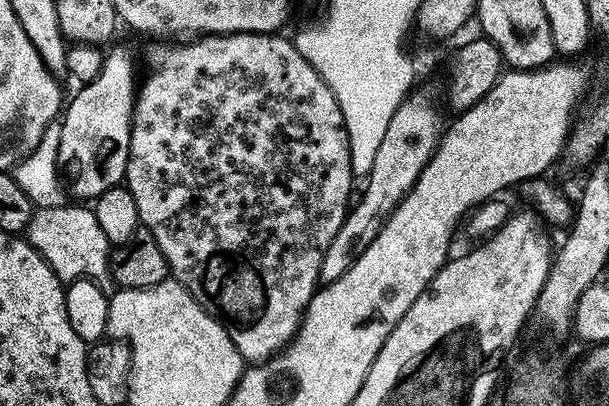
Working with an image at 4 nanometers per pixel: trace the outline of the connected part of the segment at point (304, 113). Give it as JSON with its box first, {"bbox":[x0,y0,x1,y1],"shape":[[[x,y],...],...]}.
{"bbox":[126,33,354,364],"shape":[[[274,33],[274,34],[209,34],[209,35],[207,35],[207,36],[200,36],[200,37],[197,37],[197,38],[196,38],[196,39],[195,39],[195,40],[188,40],[188,43],[186,43],[186,44],[185,44],[185,46],[160,46],[160,47],[158,47],[158,48],[157,48],[157,50],[156,50],[156,51],[154,51],[154,52],[153,52],[153,54],[152,54],[152,66],[153,66],[153,70],[152,70],[152,75],[150,75],[150,76],[149,76],[149,78],[148,78],[148,79],[146,79],[146,80],[145,80],[145,82],[144,82],[144,79],[143,79],[143,81],[141,81],[141,82],[140,82],[140,83],[139,83],[139,86],[138,86],[138,93],[137,93],[137,96],[136,96],[136,106],[135,106],[135,108],[134,108],[134,109],[133,109],[133,110],[132,110],[132,132],[131,132],[131,134],[130,134],[130,156],[129,156],[129,157],[128,157],[128,172],[127,172],[127,175],[126,175],[126,187],[127,187],[127,188],[128,188],[128,190],[129,190],[129,192],[131,192],[131,193],[132,193],[132,194],[133,194],[133,198],[134,198],[134,202],[135,202],[135,204],[136,204],[136,205],[137,205],[137,216],[138,216],[138,218],[139,218],[139,221],[140,221],[140,222],[141,222],[141,223],[143,223],[143,225],[144,225],[144,226],[145,226],[145,227],[146,227],[146,228],[147,228],[147,230],[149,230],[149,231],[150,231],[150,233],[151,233],[151,234],[152,234],[152,235],[153,235],[153,236],[154,236],[154,240],[158,240],[158,248],[162,248],[162,256],[166,256],[166,260],[167,260],[167,261],[168,261],[168,268],[169,268],[169,271],[170,271],[170,274],[171,274],[171,277],[172,277],[172,278],[173,278],[173,279],[176,279],[176,280],[177,280],[177,281],[178,281],[178,282],[180,282],[180,283],[181,283],[181,285],[183,285],[183,286],[184,286],[184,287],[185,287],[185,289],[187,289],[187,290],[188,290],[188,291],[189,291],[189,293],[191,293],[191,294],[192,294],[192,296],[193,296],[193,298],[194,298],[194,300],[195,300],[195,301],[196,301],[196,302],[197,302],[197,303],[198,303],[198,305],[200,305],[200,306],[201,306],[201,307],[202,307],[202,309],[204,309],[204,310],[205,310],[205,311],[206,311],[206,313],[208,313],[208,314],[209,314],[209,316],[210,316],[210,317],[212,317],[212,318],[216,318],[216,319],[217,319],[217,321],[219,321],[219,322],[221,322],[221,323],[223,323],[223,325],[224,325],[224,328],[225,328],[225,330],[226,330],[226,332],[227,332],[227,333],[228,333],[228,334],[229,334],[229,336],[230,336],[230,340],[232,340],[232,341],[233,341],[233,342],[234,342],[234,346],[235,346],[235,348],[237,348],[237,350],[238,350],[238,352],[239,352],[239,353],[240,353],[240,354],[241,354],[241,356],[242,356],[242,358],[243,358],[243,359],[244,359],[244,360],[247,360],[247,361],[248,361],[248,362],[249,362],[249,363],[252,363],[252,364],[259,364],[259,363],[261,363],[261,362],[263,362],[263,361],[265,361],[265,360],[267,360],[267,359],[269,359],[269,358],[271,358],[271,357],[272,357],[272,355],[274,355],[274,354],[278,354],[278,353],[280,353],[280,351],[281,351],[281,350],[283,350],[283,349],[284,349],[284,347],[285,347],[285,346],[287,346],[287,345],[288,345],[288,343],[289,343],[289,342],[291,342],[291,340],[292,340],[292,338],[293,338],[293,337],[294,337],[294,335],[296,335],[296,332],[297,332],[297,330],[299,330],[299,329],[300,329],[300,323],[301,323],[301,322],[303,322],[303,320],[304,320],[304,309],[306,309],[306,307],[308,307],[308,305],[309,305],[309,304],[310,304],[310,300],[311,300],[311,299],[312,299],[312,295],[313,295],[313,294],[315,294],[315,293],[316,293],[316,291],[317,291],[317,289],[318,289],[318,287],[319,287],[319,286],[320,286],[320,285],[321,285],[321,281],[320,281],[320,269],[321,269],[321,268],[322,268],[322,256],[326,256],[326,248],[330,248],[330,240],[334,240],[334,236],[338,236],[338,228],[342,228],[342,224],[343,224],[343,223],[344,223],[344,218],[345,218],[345,217],[346,217],[346,215],[347,215],[347,214],[348,214],[348,212],[349,212],[349,209],[350,209],[350,203],[351,203],[351,202],[352,202],[352,201],[353,201],[353,198],[354,198],[354,190],[353,190],[353,194],[352,194],[352,181],[354,181],[354,175],[353,175],[353,172],[352,172],[352,157],[351,157],[351,156],[350,156],[350,140],[349,140],[349,139],[348,139],[348,133],[347,133],[347,132],[346,132],[346,128],[345,128],[345,127],[344,127],[344,117],[343,117],[343,116],[342,116],[342,108],[341,108],[341,107],[340,107],[340,105],[339,105],[339,104],[338,104],[338,100],[337,100],[337,99],[336,99],[336,97],[335,97],[335,96],[334,96],[334,92],[333,92],[333,91],[332,91],[332,90],[331,90],[331,88],[330,88],[330,87],[328,87],[328,85],[326,85],[326,84],[325,84],[325,83],[324,83],[324,81],[323,81],[323,80],[322,80],[322,76],[321,76],[321,75],[320,75],[320,73],[319,73],[319,72],[317,72],[317,71],[316,71],[316,69],[315,69],[315,68],[314,68],[314,67],[312,67],[312,65],[311,65],[311,64],[309,64],[309,63],[308,63],[308,62],[307,62],[307,61],[306,61],[306,60],[305,60],[305,59],[304,59],[304,58],[303,58],[303,57],[302,57],[302,55],[300,55],[300,54],[299,54],[299,53],[298,53],[298,52],[297,52],[297,51],[296,51],[296,43],[295,43],[295,41],[292,41],[292,40],[289,40],[289,39],[288,39],[288,42],[287,42],[287,40],[286,40],[286,39],[284,39],[284,38],[280,38],[280,37],[284,37],[284,36],[281,36],[281,35],[280,35],[280,34],[279,34],[279,33]]]}

